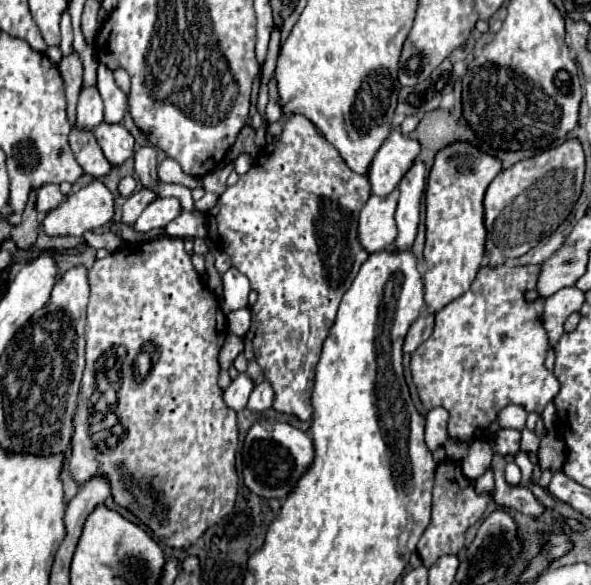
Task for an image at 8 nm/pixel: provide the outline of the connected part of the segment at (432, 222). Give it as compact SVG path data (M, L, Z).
M455 142L451 146L445 146L435 156L435 164L429 172L429 182L425 191L426 208L426 241L425 264L427 272L423 276L425 284L425 306L427 312L439 312L443 306L447 306L451 300L465 294L471 286L471 282L477 276L477 270L481 268L481 260L485 256L485 226L483 226L483 194L491 180L501 172L501 162L493 156L487 156L479 152L475 146L465 142Z

